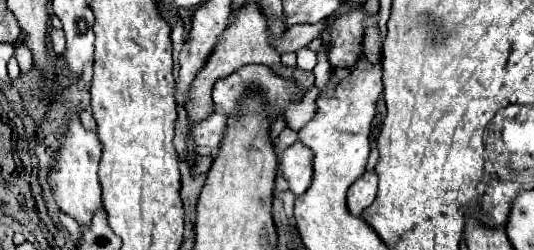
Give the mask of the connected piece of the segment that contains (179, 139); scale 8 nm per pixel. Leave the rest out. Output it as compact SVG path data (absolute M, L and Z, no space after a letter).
M183 105L177 107L177 125L175 125L175 149L179 153L181 159L185 159L185 153L187 153L187 145L185 145L185 139L187 139L187 111L183 109Z

